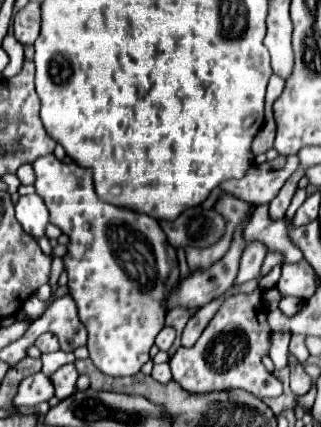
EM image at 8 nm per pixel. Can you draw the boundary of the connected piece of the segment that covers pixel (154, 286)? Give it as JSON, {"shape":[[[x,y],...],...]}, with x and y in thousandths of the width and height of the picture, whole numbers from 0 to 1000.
{"shape":[[[146,361],[103,379],[103,398],[115,412],[109,445],[153,487],[159,525],[184,529],[221,557],[196,614],[215,642],[215,689],[240,707],[246,745],[277,778],[277,838],[321,876],[414,881],[464,843],[464,820],[483,801],[483,787],[508,768],[514,698],[533,674],[520,651],[539,628],[533,614],[545,614],[545,585],[526,576],[483,511],[321,473],[296,454],[296,436],[283,422],[290,412],[277,393],[252,393],[234,379],[202,384],[178,375],[171,361]]]}

